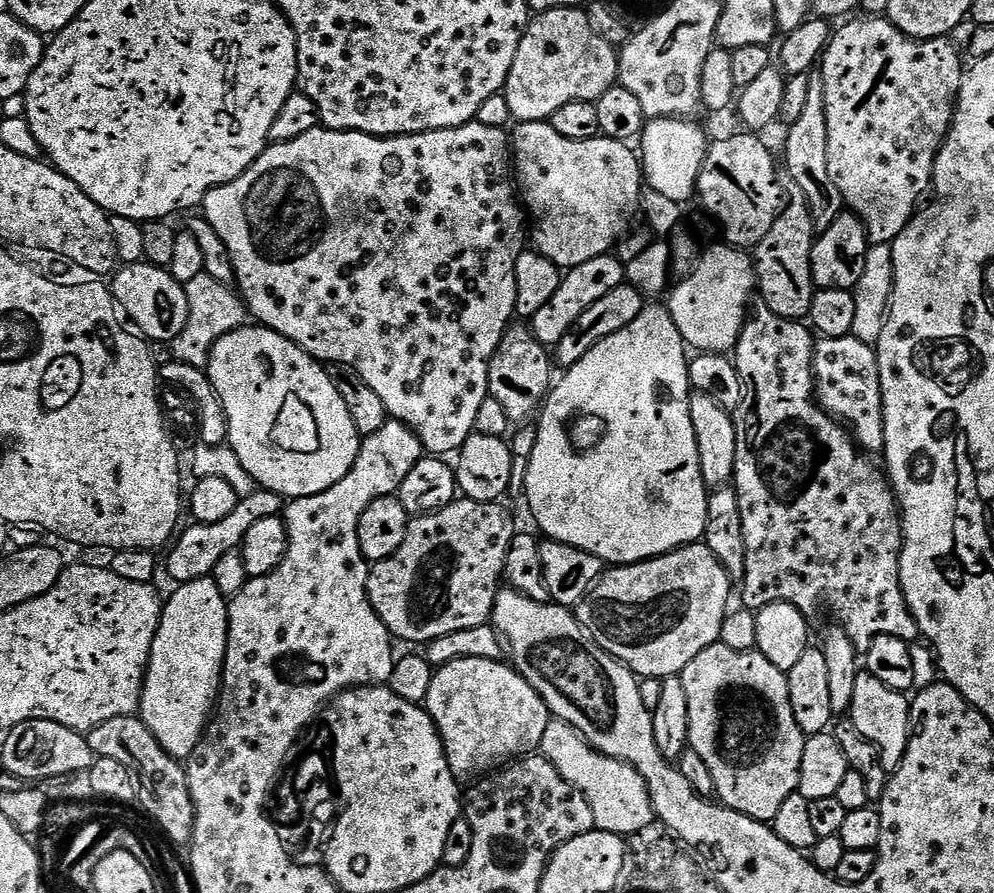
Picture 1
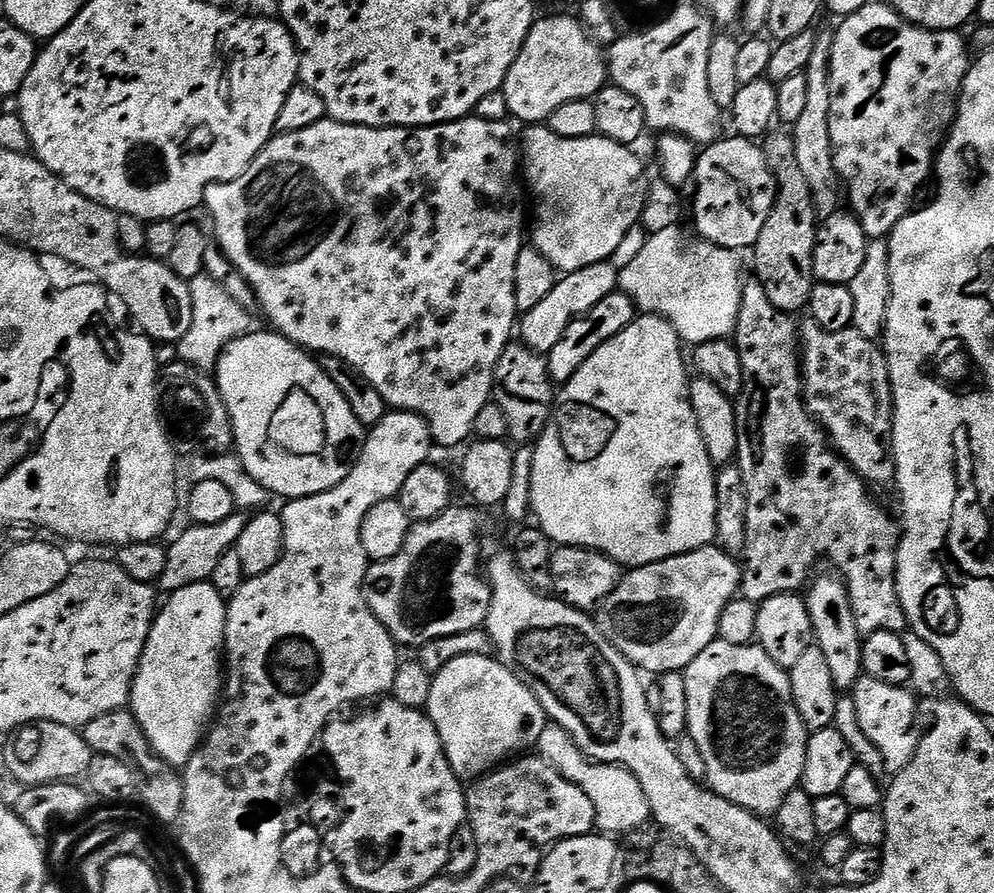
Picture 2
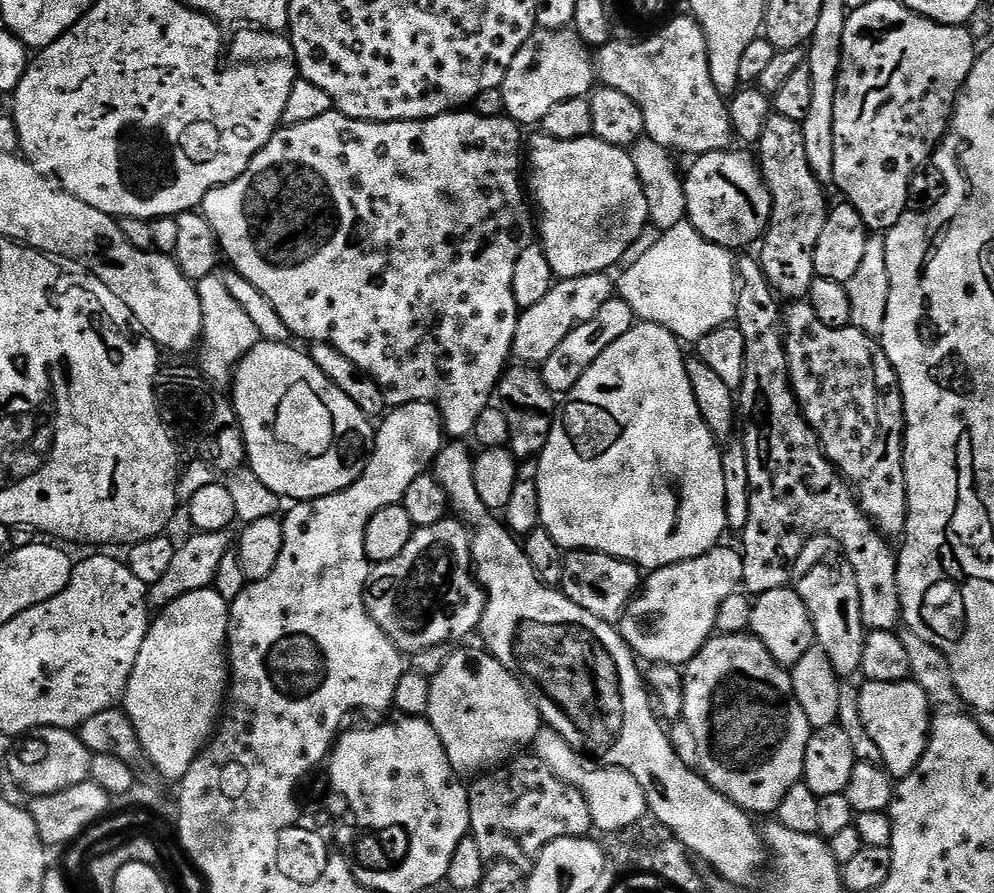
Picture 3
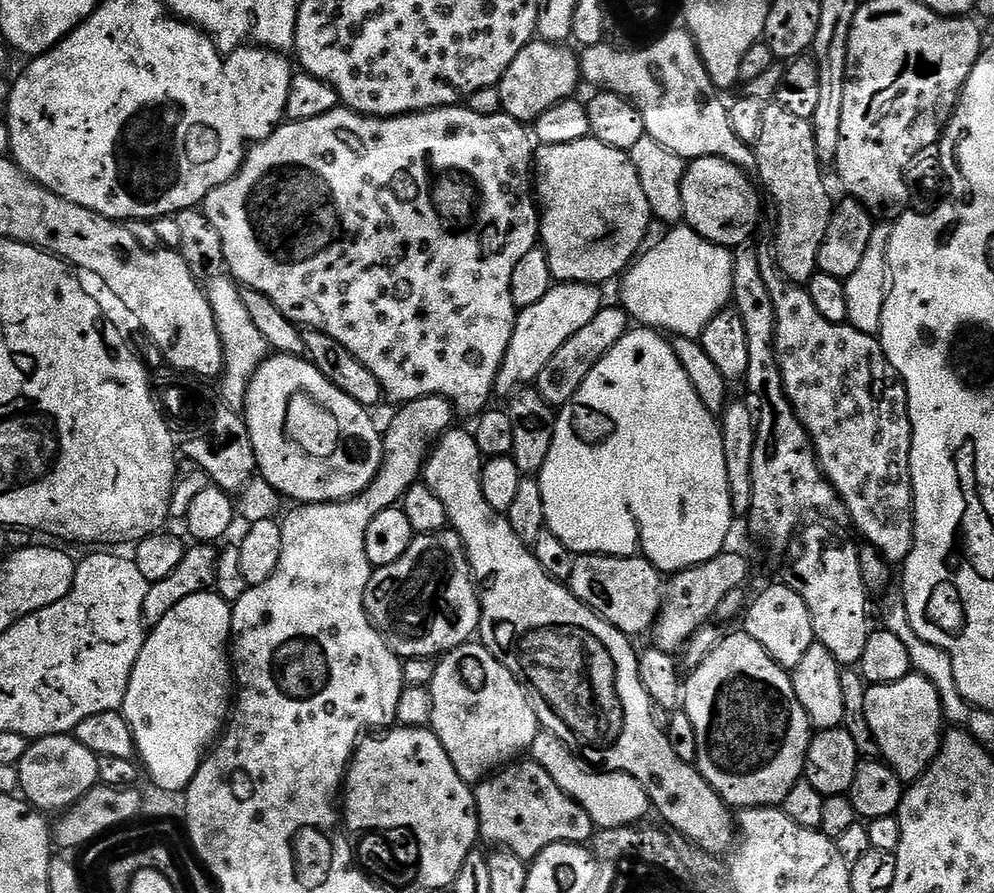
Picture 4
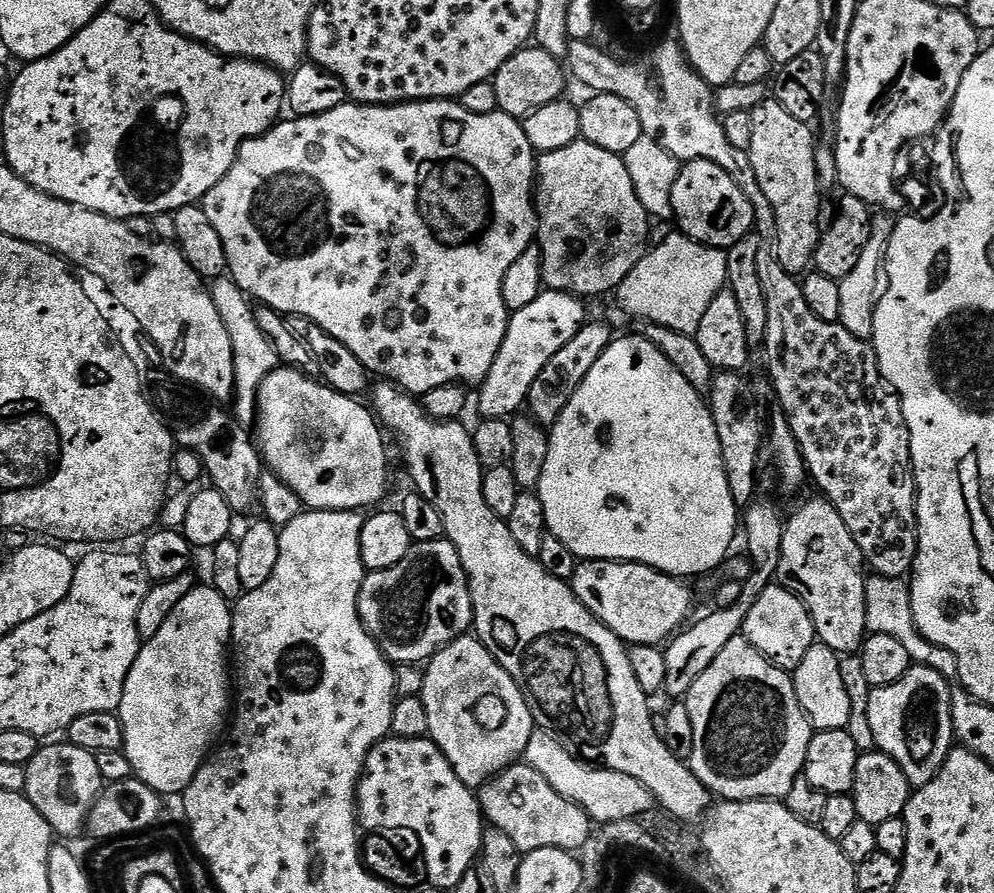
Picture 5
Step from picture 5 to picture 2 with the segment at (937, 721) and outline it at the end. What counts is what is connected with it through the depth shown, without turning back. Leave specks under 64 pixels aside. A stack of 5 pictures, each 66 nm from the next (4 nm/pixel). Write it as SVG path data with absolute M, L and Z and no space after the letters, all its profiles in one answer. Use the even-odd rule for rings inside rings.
M861 675L850 694L858 709L858 722L862 722L862 731L866 738L870 738L870 742L874 742L874 746L878 746L878 751L882 754L885 773L902 771L910 758L914 758L914 750L921 738L919 731L912 732L912 727L916 724L917 697L907 687L890 686L865 675Z

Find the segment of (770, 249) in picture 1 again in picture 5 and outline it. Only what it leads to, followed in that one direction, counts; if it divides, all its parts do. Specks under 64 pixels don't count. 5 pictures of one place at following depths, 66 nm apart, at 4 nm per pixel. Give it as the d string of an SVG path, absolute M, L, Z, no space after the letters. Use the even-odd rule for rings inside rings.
M774 98L762 101L758 107L753 108L752 125L754 135L750 138L747 154L750 166L754 166L754 174L758 174L758 186L766 193L766 199L774 206L774 218L778 218L778 262L786 271L795 277L809 271L810 265L816 258L816 247L820 241L822 220L820 224L820 191L822 185L816 169L817 137L812 137L812 128L798 122Z

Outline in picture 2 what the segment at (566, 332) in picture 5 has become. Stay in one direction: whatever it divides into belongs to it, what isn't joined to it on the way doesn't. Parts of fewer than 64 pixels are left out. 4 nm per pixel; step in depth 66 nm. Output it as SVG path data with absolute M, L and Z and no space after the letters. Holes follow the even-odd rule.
M612 260L594 262L594 266L586 266L577 272L569 272L557 279L554 290L534 306L534 310L523 313L518 324L518 336L528 347L536 352L547 354L554 349L558 340L565 333L566 328L594 310L598 302L602 302L607 295L617 291L620 283L620 274Z

